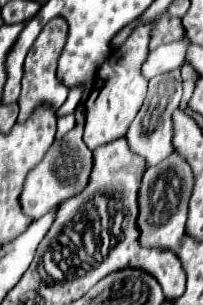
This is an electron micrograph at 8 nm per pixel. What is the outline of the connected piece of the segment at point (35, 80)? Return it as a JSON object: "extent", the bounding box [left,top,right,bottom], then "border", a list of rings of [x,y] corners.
{"extent":[18,18,68,120],"border":[[[54,18],[50,20],[42,34],[36,38],[36,42],[32,44],[28,56],[26,56],[26,64],[24,64],[24,78],[22,78],[22,92],[18,98],[18,106],[20,106],[20,116],[18,120],[28,120],[32,110],[38,104],[52,104],[52,108],[60,108],[68,96],[68,86],[60,84],[60,80],[56,78],[56,64],[60,58],[60,52],[66,44],[66,36],[68,36],[68,26],[62,18]]]}

